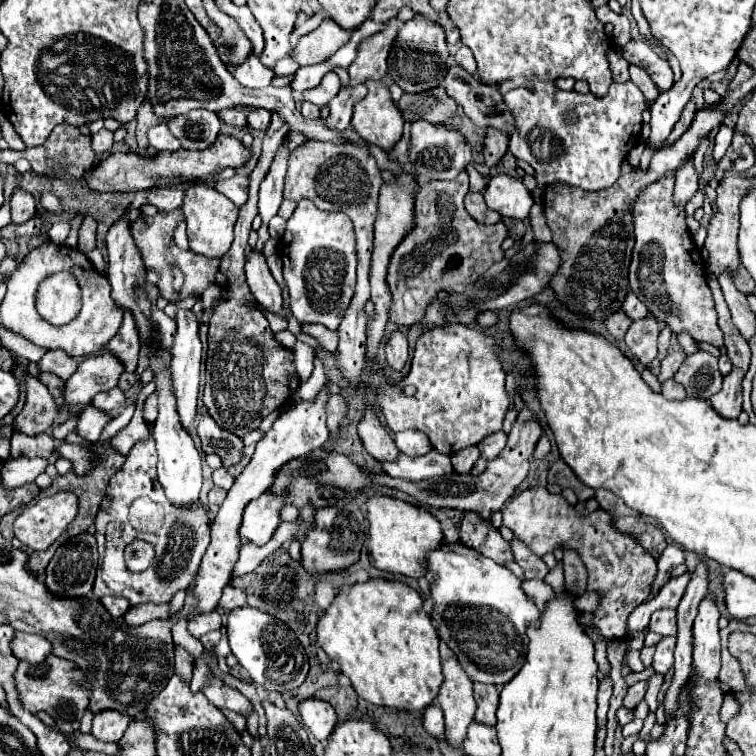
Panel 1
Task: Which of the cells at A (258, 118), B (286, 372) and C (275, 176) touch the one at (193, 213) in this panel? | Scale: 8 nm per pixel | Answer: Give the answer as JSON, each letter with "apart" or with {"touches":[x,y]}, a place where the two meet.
{"A":"apart","B":{"touches":[233,234]},"C":"apart"}

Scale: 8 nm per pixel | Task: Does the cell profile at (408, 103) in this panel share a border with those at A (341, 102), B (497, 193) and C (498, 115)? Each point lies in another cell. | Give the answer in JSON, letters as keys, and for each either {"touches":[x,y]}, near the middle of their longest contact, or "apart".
{"A":"apart","B":"apart","C":{"touches":[449,96]}}

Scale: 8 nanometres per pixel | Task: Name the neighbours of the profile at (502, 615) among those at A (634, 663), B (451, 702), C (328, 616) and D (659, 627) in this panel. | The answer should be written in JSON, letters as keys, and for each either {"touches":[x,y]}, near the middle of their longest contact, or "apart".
{"A":"apart","B":{"touches":[462,668]},"C":{"touches":[435,627]},"D":"apart"}

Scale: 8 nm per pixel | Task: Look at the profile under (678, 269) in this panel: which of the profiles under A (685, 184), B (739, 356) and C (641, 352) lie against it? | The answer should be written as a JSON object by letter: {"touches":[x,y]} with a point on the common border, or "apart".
{"A":{"touches":[672,194]},"B":{"touches":[714,307]},"C":{"touches":[655,318]}}

